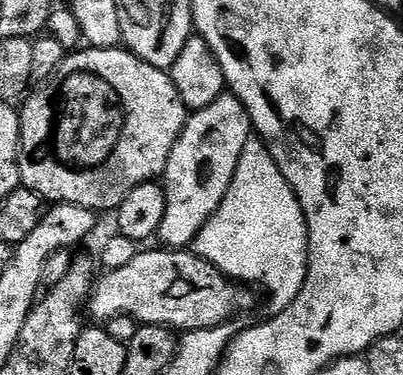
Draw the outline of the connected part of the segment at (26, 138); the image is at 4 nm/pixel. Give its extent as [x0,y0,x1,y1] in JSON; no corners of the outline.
[19,48,189,212]

